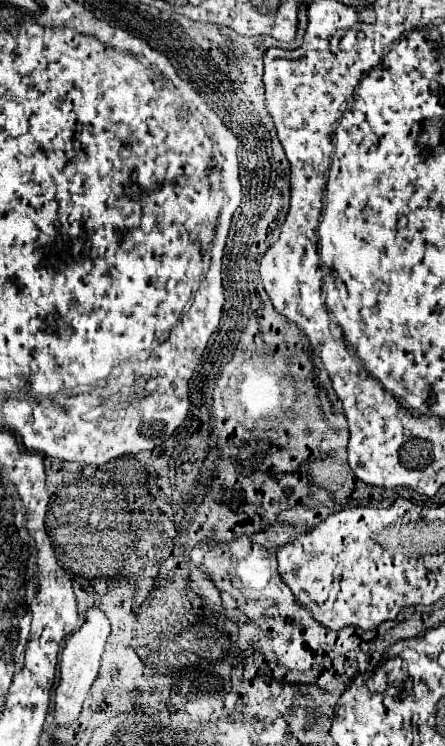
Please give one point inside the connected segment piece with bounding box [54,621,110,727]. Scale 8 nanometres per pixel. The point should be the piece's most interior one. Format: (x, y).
(80, 660)

